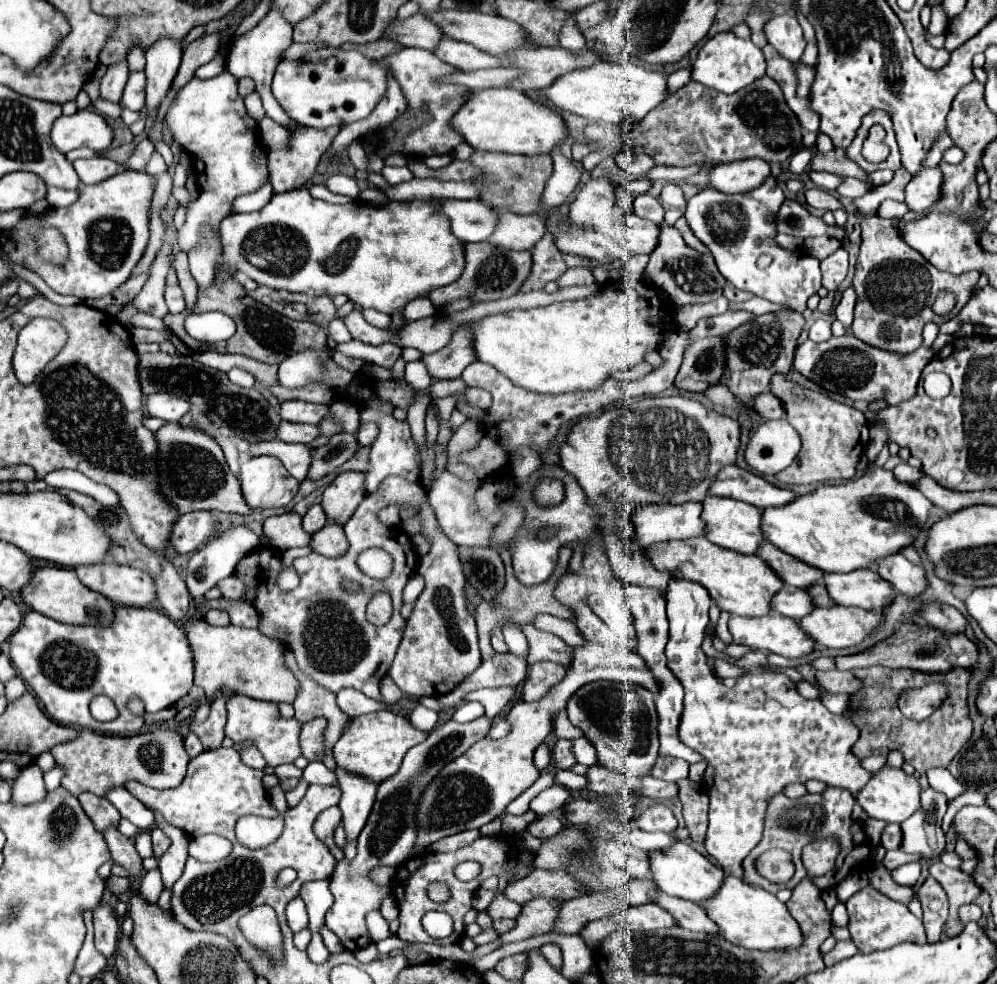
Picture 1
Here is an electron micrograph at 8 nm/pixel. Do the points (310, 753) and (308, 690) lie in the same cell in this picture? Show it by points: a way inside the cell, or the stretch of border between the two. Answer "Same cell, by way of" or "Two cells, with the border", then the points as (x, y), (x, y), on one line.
Two cells, with the border (302, 724), (317, 717), (324, 717), (328, 721), (328, 725), (324, 730), (326, 753), (323, 762)

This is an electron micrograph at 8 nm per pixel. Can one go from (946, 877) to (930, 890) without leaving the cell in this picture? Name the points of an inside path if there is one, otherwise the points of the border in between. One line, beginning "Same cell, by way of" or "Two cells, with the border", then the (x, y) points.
Two cells, with the border (930, 876), (937, 880), (937, 883), (943, 887), (949, 898), (949, 916), (944, 924), (943, 938)

